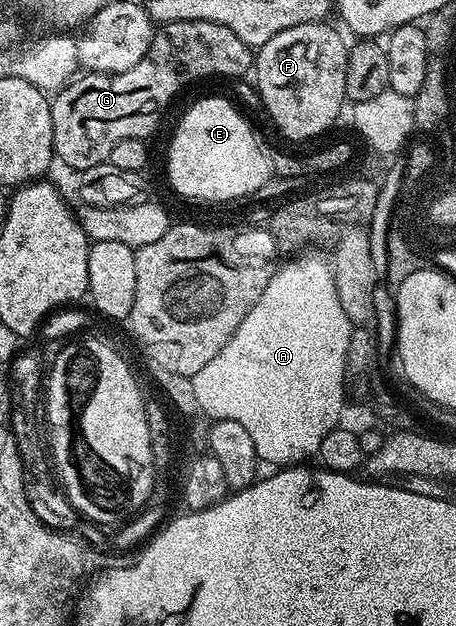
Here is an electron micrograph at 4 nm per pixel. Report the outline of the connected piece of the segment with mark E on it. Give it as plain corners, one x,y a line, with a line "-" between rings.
199,98
179,118
171,147
167,150
167,178
174,192
192,194
204,204
246,199
272,178
268,151
259,147
255,130
243,119
243,114
227,98

